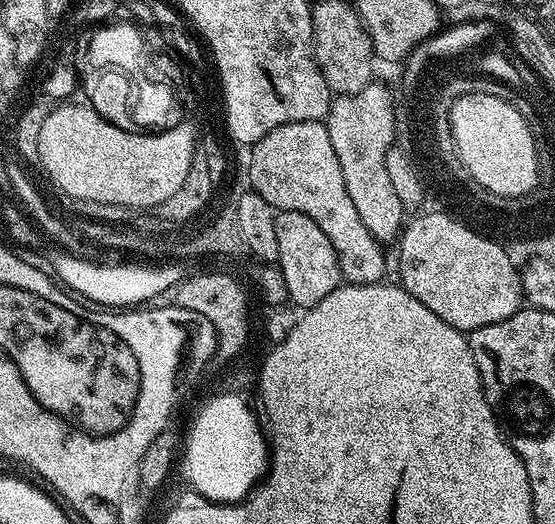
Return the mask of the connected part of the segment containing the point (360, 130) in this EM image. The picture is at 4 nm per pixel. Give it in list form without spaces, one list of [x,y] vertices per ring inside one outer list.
[[[372,83],[353,95],[336,96],[325,124],[333,151],[337,151],[337,163],[341,163],[341,175],[345,175],[345,191],[349,191],[353,207],[357,207],[361,223],[369,227],[380,243],[394,242],[404,228],[405,210],[401,199],[393,195],[393,182],[389,180],[389,171],[385,171],[387,152],[397,136],[392,90]]]

